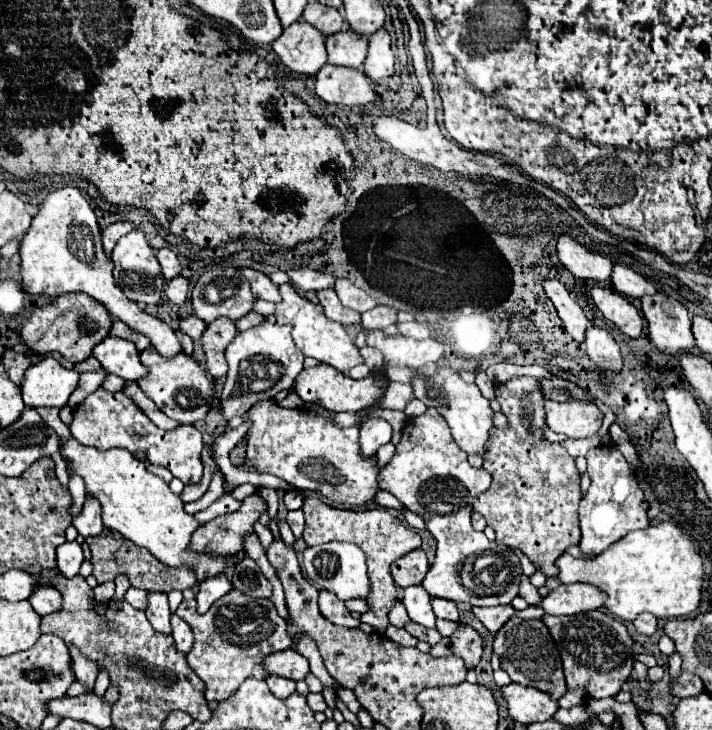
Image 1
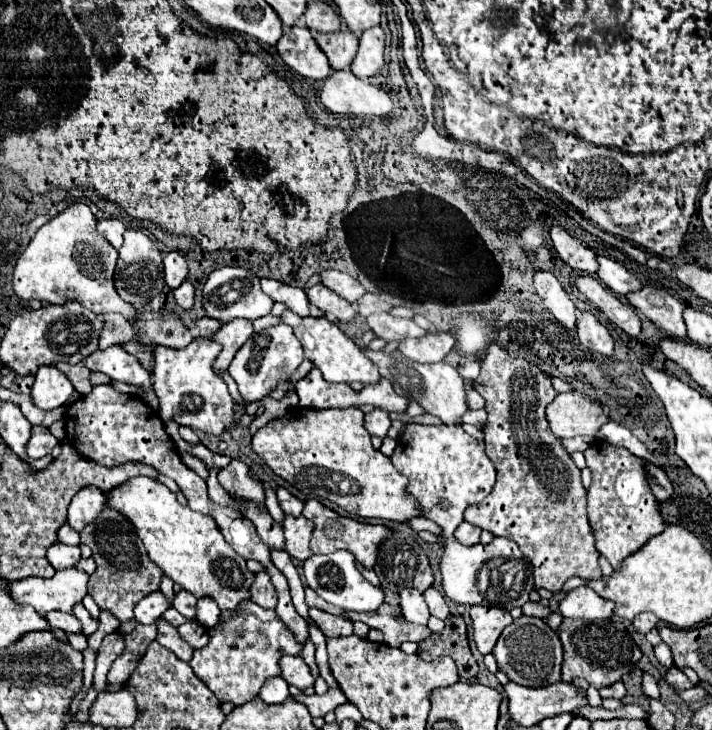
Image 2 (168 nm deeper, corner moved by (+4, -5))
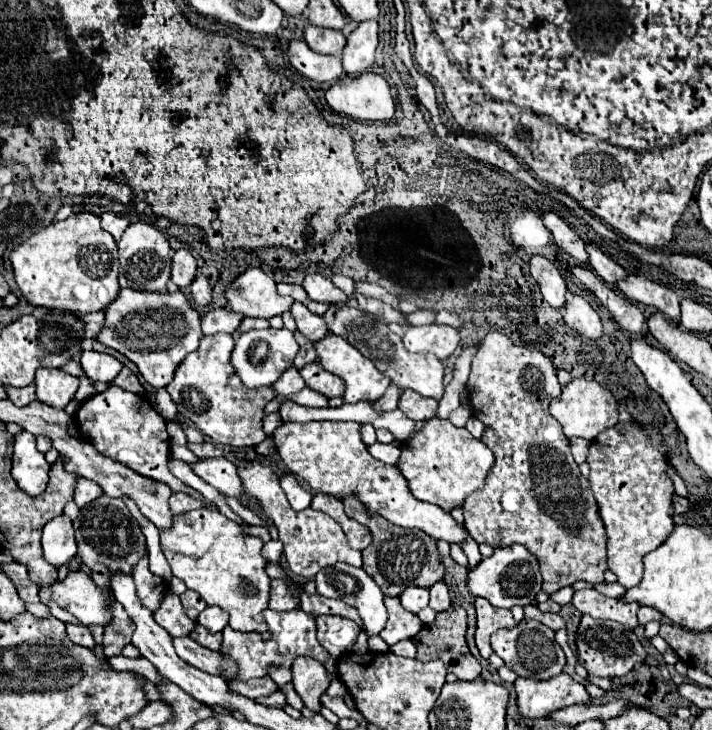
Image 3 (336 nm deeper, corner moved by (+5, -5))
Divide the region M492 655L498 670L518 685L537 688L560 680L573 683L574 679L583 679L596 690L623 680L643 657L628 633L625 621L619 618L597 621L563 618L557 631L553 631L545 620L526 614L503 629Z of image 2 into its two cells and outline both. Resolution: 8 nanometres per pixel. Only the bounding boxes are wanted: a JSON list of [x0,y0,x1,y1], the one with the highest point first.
[[492,614,563,688],[557,618,643,690]]

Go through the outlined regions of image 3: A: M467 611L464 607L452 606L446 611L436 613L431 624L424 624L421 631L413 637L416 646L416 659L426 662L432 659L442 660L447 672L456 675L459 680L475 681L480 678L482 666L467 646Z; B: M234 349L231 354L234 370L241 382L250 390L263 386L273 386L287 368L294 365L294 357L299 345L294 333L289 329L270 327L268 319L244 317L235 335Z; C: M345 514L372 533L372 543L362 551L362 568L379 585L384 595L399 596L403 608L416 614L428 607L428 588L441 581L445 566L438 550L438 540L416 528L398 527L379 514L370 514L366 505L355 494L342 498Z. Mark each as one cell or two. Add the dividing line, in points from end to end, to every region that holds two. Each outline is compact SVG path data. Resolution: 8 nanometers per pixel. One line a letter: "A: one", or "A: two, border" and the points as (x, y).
A: one
B: two, border (269, 327), (252, 328), (238, 333)
C: two, border (427, 588), (416, 585), (407, 586), (399, 595)

